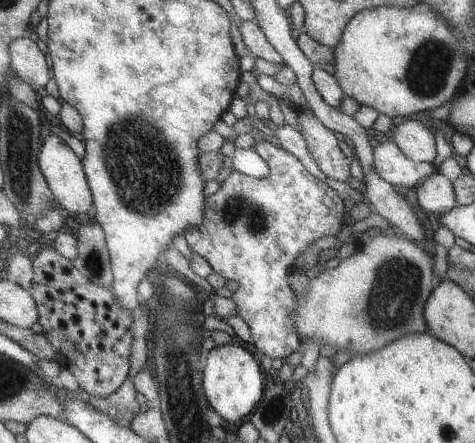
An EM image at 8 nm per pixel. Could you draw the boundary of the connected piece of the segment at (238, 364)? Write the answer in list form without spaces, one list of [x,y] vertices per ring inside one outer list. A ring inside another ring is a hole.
[[[238,345],[216,346],[206,355],[202,385],[207,403],[228,424],[237,424],[255,411],[264,396],[262,369],[256,359]]]

